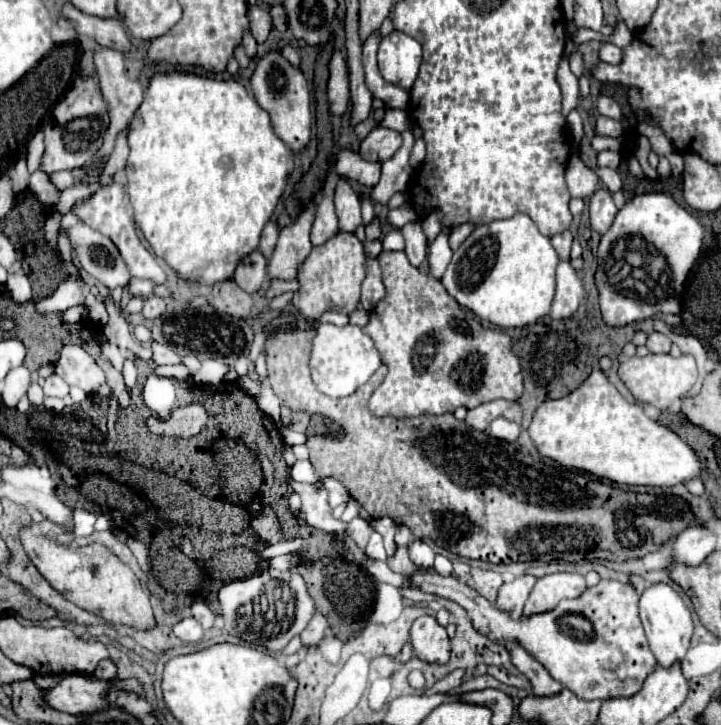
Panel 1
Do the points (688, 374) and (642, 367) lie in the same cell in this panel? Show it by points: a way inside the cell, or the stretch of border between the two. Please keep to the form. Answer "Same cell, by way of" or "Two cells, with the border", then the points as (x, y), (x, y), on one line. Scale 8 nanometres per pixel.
Same cell, by way of (674, 377)

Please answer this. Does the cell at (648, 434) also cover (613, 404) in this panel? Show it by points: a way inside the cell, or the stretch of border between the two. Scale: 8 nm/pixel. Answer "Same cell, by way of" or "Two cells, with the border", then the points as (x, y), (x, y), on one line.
Same cell, by way of (621, 425)

